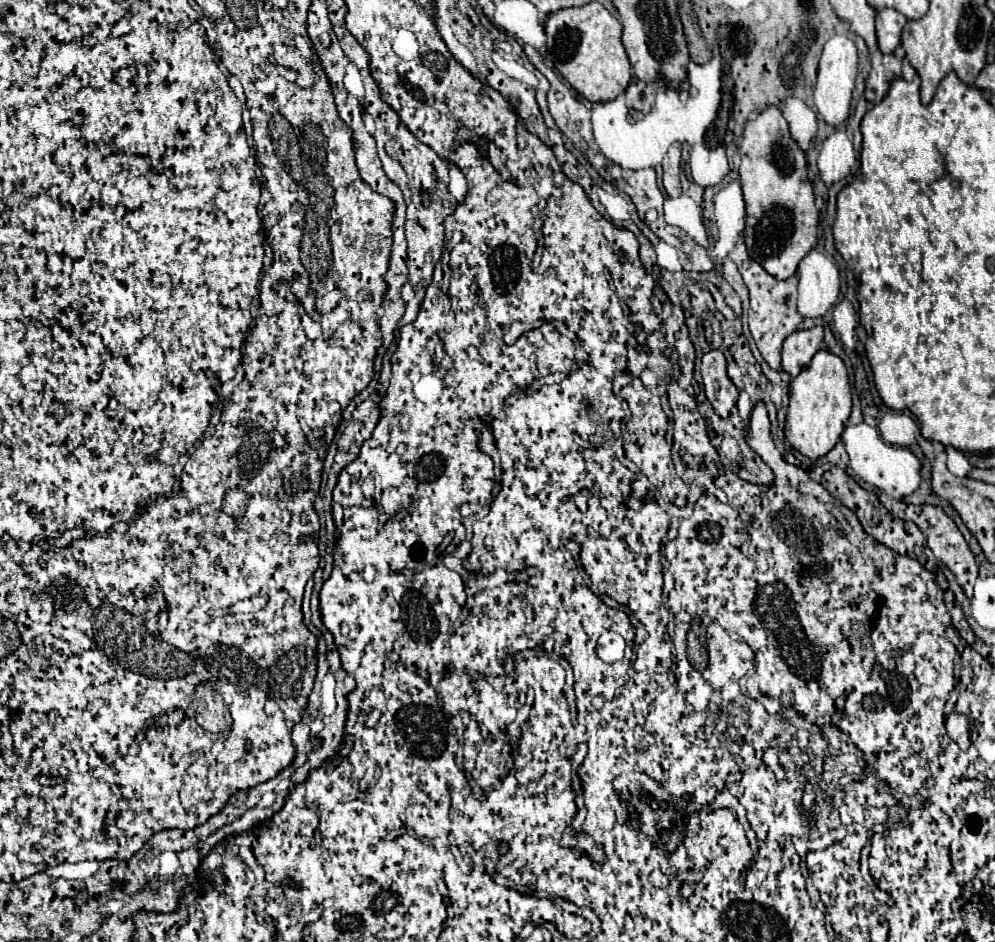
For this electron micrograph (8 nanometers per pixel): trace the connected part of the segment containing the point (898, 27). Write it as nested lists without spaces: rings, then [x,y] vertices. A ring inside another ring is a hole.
[[[884,8],[878,10],[876,14],[876,36],[878,36],[878,46],[880,52],[884,54],[892,54],[894,48],[900,44],[900,32],[906,24],[906,18],[892,10],[892,8]]]

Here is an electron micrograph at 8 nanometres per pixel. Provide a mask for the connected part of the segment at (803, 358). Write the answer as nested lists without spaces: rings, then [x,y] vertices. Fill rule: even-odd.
[[[816,326],[810,330],[800,330],[794,332],[784,340],[782,348],[782,368],[788,372],[792,378],[800,374],[802,368],[806,368],[812,360],[812,356],[822,350],[824,346],[824,328]]]

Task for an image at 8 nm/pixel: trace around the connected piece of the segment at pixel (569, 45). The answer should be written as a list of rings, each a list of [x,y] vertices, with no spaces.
[[[598,2],[580,8],[562,8],[548,16],[546,50],[556,72],[590,102],[608,102],[624,94],[632,80],[632,64],[622,46],[622,24]]]

